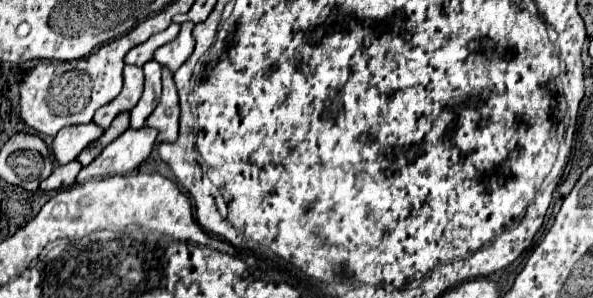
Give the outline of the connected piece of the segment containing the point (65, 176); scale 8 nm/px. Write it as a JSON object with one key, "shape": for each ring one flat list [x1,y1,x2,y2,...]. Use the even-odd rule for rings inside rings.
{"shape":[[73,160,69,164,63,164,63,166,57,166,53,170,53,174,41,182,41,190,59,190,59,188,73,186,81,168,83,166,77,160]]}

